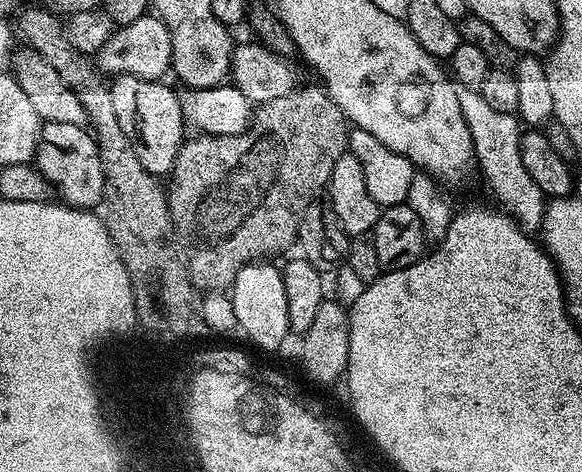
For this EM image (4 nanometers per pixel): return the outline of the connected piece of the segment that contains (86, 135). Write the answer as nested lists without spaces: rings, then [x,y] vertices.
[[[44,122],[41,127],[41,142],[33,160],[35,170],[46,177],[57,192],[58,198],[68,207],[80,209],[98,208],[103,196],[105,177],[101,169],[99,145],[87,127]]]

